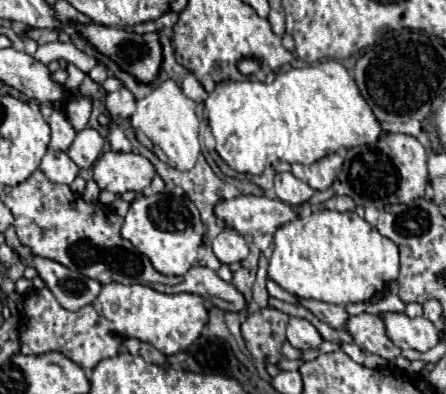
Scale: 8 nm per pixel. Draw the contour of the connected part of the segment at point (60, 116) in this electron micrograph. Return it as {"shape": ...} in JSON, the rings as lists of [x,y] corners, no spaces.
{"shape":[[[48,102],[40,104],[40,108],[42,108],[44,120],[48,122],[48,126],[50,126],[50,130],[52,130],[52,138],[50,138],[48,148],[50,148],[50,150],[68,152],[68,148],[70,148],[70,144],[74,142],[74,138],[76,138],[78,132],[72,128],[72,124],[68,122],[68,118],[66,118],[64,112],[58,112],[58,110],[50,108]]]}

